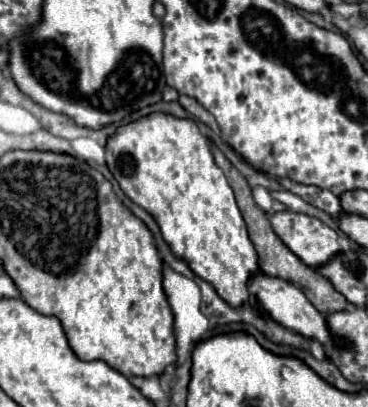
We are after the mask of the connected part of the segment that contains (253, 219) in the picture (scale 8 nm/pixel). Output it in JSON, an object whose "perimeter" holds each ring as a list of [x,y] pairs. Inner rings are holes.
{"perimeter":[[[213,145],[213,157],[215,157],[215,163],[223,169],[223,173],[225,173],[225,177],[227,177],[231,189],[235,191],[235,199],[237,199],[237,205],[239,205],[239,209],[241,209],[241,213],[243,213],[245,223],[247,223],[249,237],[251,237],[251,241],[253,241],[253,245],[255,245],[255,249],[257,249],[257,255],[259,255],[259,267],[261,267],[261,271],[263,271],[265,275],[269,275],[269,277],[281,277],[281,279],[285,279],[285,281],[297,285],[297,287],[307,295],[307,299],[309,299],[321,313],[337,313],[337,311],[349,309],[349,303],[345,301],[345,295],[337,293],[337,289],[333,289],[333,283],[331,283],[329,279],[325,279],[317,269],[305,265],[297,255],[293,255],[293,253],[283,245],[283,241],[275,235],[273,227],[271,227],[271,223],[269,223],[267,213],[263,213],[263,211],[257,207],[257,203],[253,201],[251,187],[247,185],[245,177],[225,159],[225,155],[223,155],[215,145]]]}

